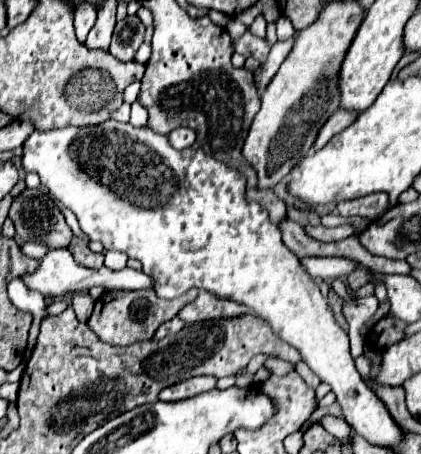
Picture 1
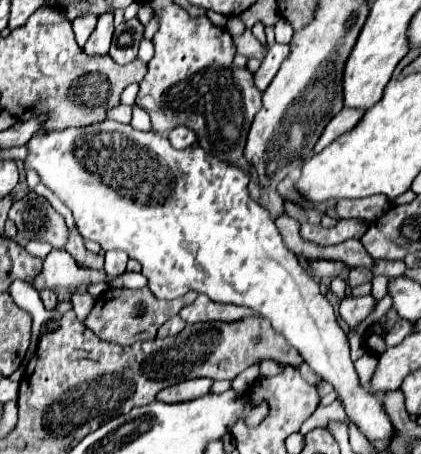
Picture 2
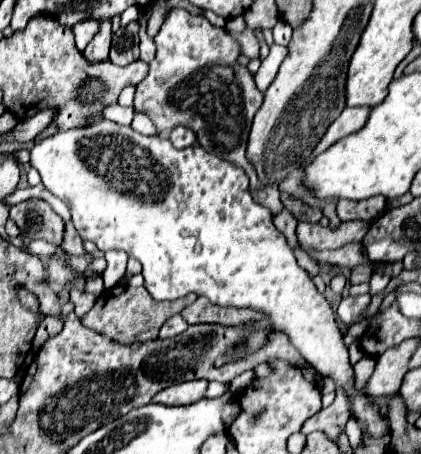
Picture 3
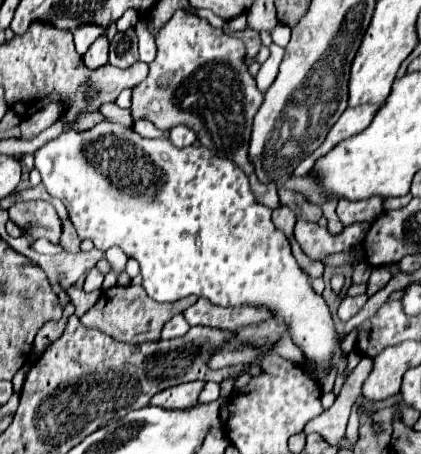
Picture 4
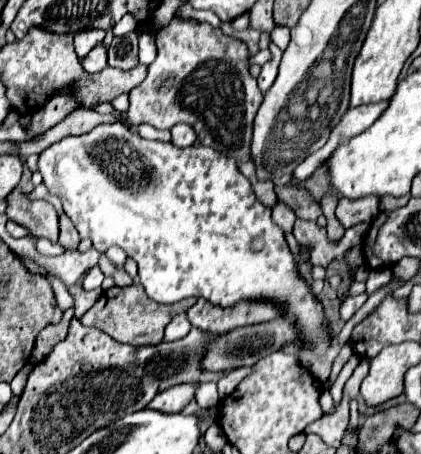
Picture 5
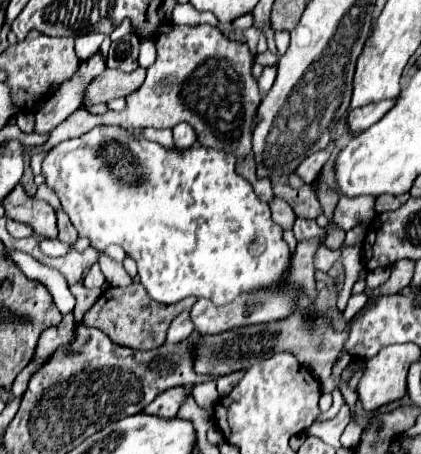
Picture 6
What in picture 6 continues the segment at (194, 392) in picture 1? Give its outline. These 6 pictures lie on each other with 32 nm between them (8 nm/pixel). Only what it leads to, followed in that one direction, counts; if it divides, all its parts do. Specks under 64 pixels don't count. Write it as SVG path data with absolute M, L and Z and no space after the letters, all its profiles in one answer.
M176 386L170 388L166 392L162 392L160 396L156 396L156 400L152 400L144 412L148 412L150 416L160 416L160 418L172 418L178 414L180 404L186 398L186 388L184 386Z

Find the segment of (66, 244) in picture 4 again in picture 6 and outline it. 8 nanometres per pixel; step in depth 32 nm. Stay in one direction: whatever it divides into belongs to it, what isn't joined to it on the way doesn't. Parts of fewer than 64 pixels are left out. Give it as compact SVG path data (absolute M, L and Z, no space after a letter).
M62 208L56 210L56 216L58 216L58 240L72 246L76 242L76 238L78 238L76 228L72 226L72 222L68 220L68 216L66 216L66 212Z

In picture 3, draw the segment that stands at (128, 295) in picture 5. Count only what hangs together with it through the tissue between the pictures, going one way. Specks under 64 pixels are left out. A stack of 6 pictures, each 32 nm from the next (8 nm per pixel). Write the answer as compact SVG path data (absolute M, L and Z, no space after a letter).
M114 286L110 290L104 290L96 304L92 306L92 310L82 318L82 324L120 342L120 344L134 344L134 342L146 342L146 340L156 340L158 338L158 330L162 328L162 324L172 318L174 314L180 314L182 308L190 306L198 296L196 294L188 294L180 300L174 302L158 302L152 300L152 296L148 296L148 290L144 286L140 288L128 288L128 286Z

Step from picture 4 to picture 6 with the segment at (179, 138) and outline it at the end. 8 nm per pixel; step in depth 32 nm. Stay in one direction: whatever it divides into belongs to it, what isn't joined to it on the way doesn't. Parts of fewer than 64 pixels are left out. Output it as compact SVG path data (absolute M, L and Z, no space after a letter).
M184 122L178 124L178 126L174 126L174 142L180 148L190 148L196 142L194 128L190 124L184 124Z

